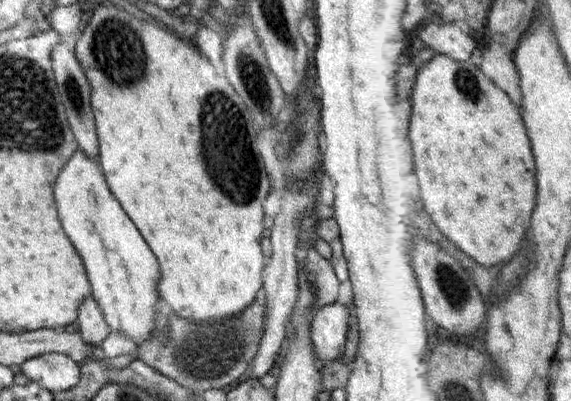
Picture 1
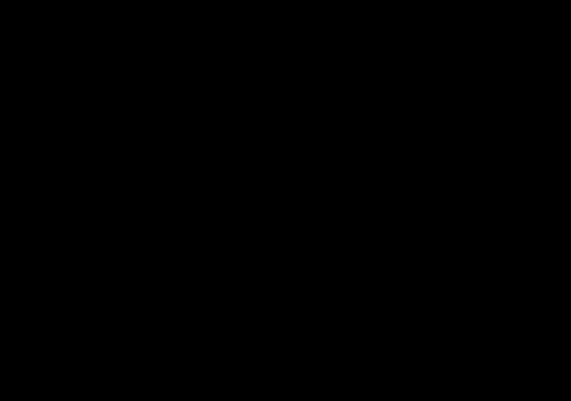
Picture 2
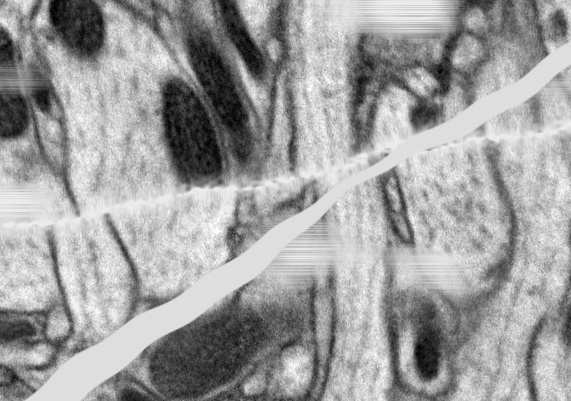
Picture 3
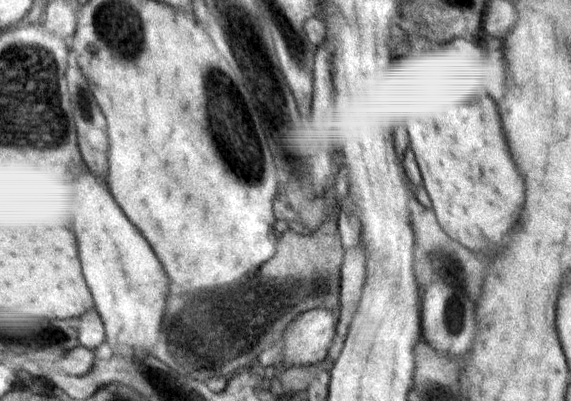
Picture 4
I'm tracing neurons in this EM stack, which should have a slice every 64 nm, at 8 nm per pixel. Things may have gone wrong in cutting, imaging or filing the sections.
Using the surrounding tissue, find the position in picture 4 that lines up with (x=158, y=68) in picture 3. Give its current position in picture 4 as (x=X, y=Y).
(x=199, y=62)

